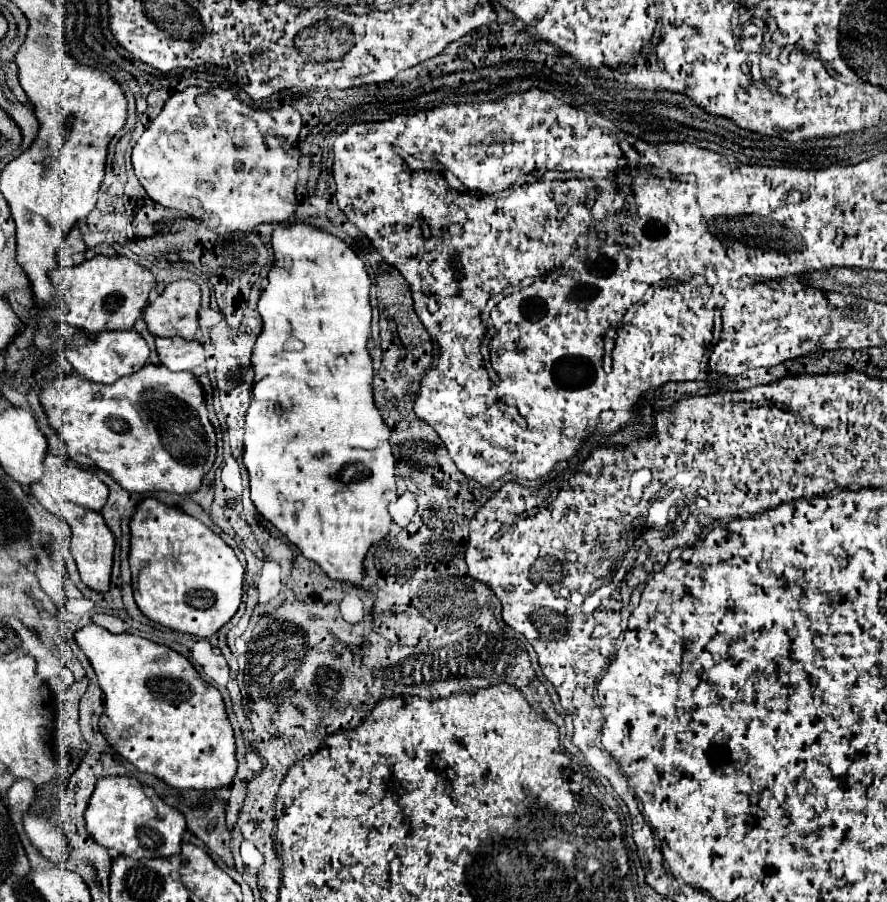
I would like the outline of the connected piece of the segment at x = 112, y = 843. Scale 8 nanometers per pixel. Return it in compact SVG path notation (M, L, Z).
M132 777L100 779L88 801L84 819L88 833L98 845L116 849L120 855L128 855L132 859L176 855L186 829L184 815L178 809L164 803L150 785Z

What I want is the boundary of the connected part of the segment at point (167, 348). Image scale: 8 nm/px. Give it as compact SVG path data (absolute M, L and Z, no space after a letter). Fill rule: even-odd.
M156 337L156 353L170 371L190 371L206 361L204 347L182 337Z

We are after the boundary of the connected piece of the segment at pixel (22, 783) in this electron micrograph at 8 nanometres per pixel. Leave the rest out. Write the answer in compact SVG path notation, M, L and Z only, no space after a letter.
M18 779L8 789L8 801L18 811L26 811L32 803L32 797L34 797L34 783L28 779Z

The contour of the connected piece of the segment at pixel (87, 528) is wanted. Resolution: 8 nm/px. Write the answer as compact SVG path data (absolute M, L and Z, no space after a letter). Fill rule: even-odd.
M34 483L30 485L30 493L38 499L38 503L48 509L50 513L62 517L70 529L72 529L72 543L70 543L70 553L78 565L78 571L80 571L80 577L84 581L86 587L98 591L98 593L104 593L110 589L110 571L112 571L112 555L114 555L114 535L110 533L110 529L106 527L104 519L100 513L94 513L94 511L86 511L84 507L78 507L70 501L64 501L62 505L58 505L46 491L40 483Z

